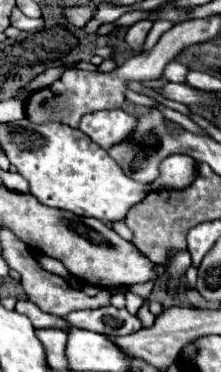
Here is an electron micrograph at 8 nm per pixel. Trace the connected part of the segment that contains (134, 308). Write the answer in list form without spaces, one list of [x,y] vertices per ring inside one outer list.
[[[126,290],[124,296],[126,296],[126,310],[128,310],[130,314],[136,314],[136,312],[140,310],[140,306],[144,304],[144,300],[146,300],[146,298],[142,298],[142,296],[130,292],[130,290]]]

